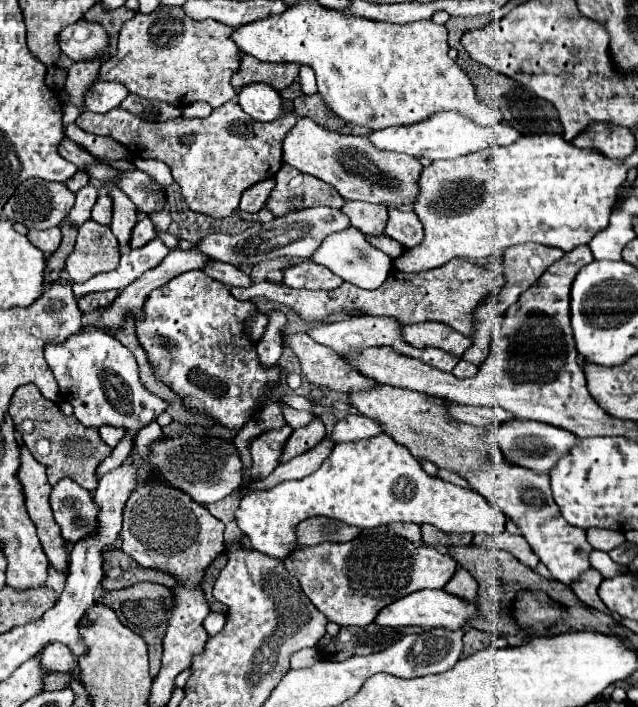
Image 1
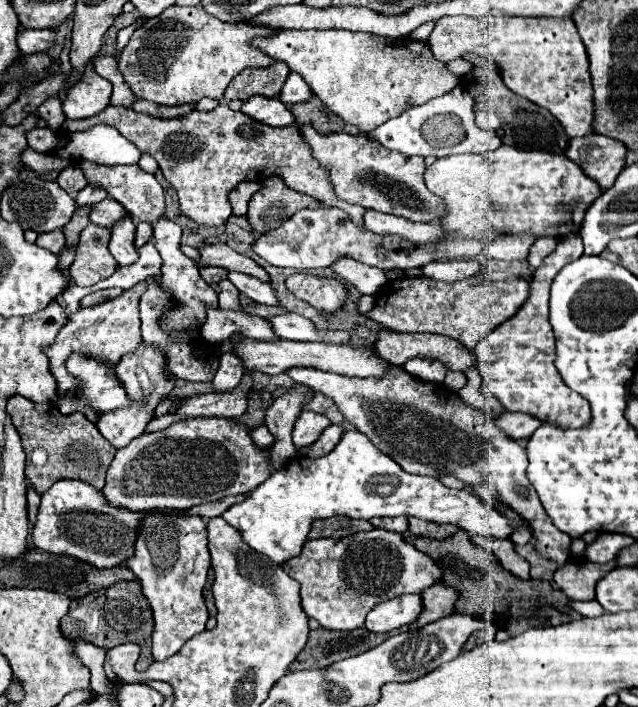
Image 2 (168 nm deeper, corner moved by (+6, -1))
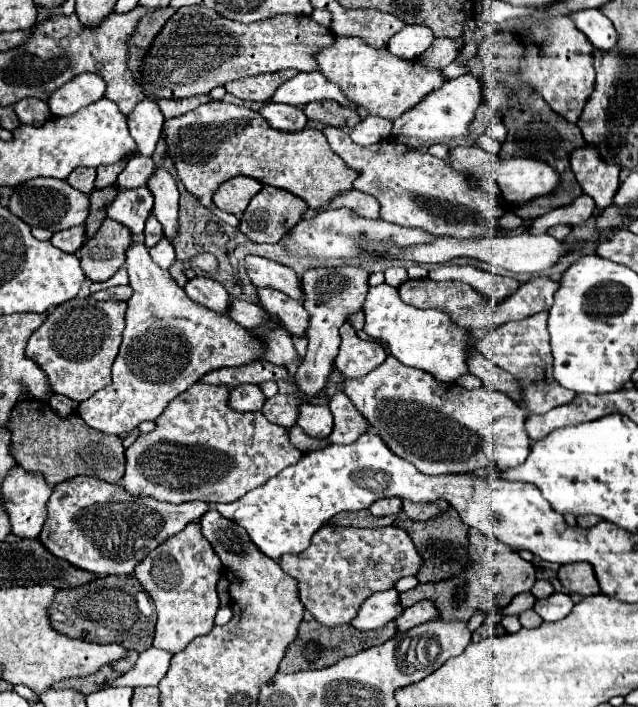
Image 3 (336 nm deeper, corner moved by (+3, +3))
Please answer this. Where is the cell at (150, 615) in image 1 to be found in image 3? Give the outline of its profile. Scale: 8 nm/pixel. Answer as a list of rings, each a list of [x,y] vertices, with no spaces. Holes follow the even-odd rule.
[[[98,577],[92,583],[58,591],[52,607],[50,621],[58,633],[72,639],[96,641],[96,643],[118,643],[124,649],[146,651],[152,647],[156,613],[150,597],[136,577]]]

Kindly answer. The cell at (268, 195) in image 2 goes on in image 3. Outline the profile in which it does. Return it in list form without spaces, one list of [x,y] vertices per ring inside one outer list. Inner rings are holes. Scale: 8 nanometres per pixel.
[[[264,185],[260,189],[260,193],[256,193],[252,197],[250,205],[246,207],[246,211],[240,219],[240,231],[254,243],[278,243],[282,239],[282,235],[302,219],[304,211],[308,211],[308,205],[304,199],[300,199],[284,189]]]

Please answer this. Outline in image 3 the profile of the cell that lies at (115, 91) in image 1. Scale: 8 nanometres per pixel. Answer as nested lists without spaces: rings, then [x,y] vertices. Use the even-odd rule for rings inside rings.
[[[82,73],[76,79],[70,79],[60,89],[50,95],[50,109],[56,117],[68,117],[104,97],[106,83],[100,75]]]

